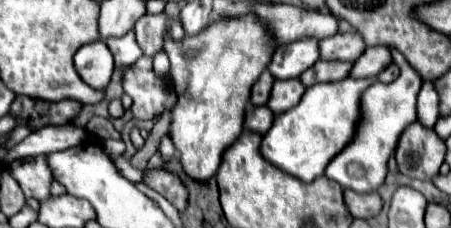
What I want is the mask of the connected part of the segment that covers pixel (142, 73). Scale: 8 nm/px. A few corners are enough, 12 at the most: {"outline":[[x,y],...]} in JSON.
{"outline":[[148,56],[122,72],[138,120],[160,118],[178,100],[174,80]]}

